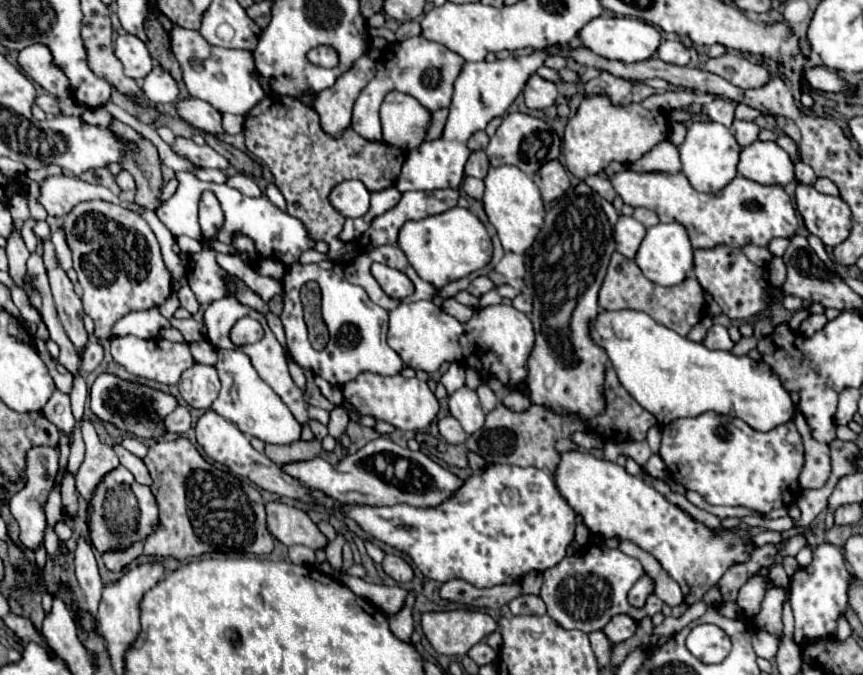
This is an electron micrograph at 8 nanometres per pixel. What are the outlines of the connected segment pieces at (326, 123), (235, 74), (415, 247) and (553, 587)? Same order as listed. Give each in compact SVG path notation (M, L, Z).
M363 55L353 69L343 73L337 83L315 97L315 111L321 119L323 131L331 137L341 137L343 129L351 127L351 115L355 99L359 97L361 89L375 77L375 61L369 55Z
M175 23L169 35L171 35L171 51L181 65L183 83L191 97L211 103L221 113L235 113L235 115L247 115L265 97L263 87L253 79L255 65L251 53L213 47L201 37L199 31L183 29Z
M453 207L445 213L419 221L407 221L407 225L399 229L397 245L405 253L415 273L423 281L435 285L435 289L443 289L447 283L483 269L493 255L493 243L485 225L469 209L463 207Z
M589 545L583 551L565 557L559 565L543 573L545 581L541 587L541 599L547 605L547 615L553 617L565 629L579 629L583 633L599 631L607 625L613 615L627 613L635 621L645 615L655 615L661 611L663 601L657 595L647 597L643 609L635 609L627 601L627 593L637 579L645 575L641 563L619 549Z

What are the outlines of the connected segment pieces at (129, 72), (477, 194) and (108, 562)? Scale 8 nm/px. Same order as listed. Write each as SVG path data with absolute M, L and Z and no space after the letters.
M129 33L121 35L115 45L115 55L123 63L125 75L131 79L141 81L153 69L153 61L147 45L135 35L129 35Z
M465 177L463 179L463 191L473 197L473 199L481 199L483 197L483 181L481 179L475 179L475 177Z
M135 543L133 547L129 547L127 551L119 551L119 553L105 553L103 555L103 563L105 563L105 567L109 569L109 571L113 571L113 573L119 573L119 571L123 571L129 563L133 563L139 555L143 553L143 543Z

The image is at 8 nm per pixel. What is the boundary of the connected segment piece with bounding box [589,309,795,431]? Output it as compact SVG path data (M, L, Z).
M631 309L601 311L589 323L589 335L599 347L605 349L627 393L643 409L653 413L659 425L667 425L667 421L673 421L679 417L697 417L699 413L705 413L711 409L715 413L739 417L755 431L771 431L773 427L791 421L795 415L795 405L789 393L783 389L779 377L773 375L763 361L753 361L747 355L737 357L729 351L711 351L703 343L689 341L677 335L675 331L671 331L669 327L659 325L643 311L631 311Z

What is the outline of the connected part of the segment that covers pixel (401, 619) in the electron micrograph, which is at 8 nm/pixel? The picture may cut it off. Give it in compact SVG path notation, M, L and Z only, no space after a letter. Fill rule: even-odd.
M411 591L407 601L405 601L405 607L395 615L395 617L389 617L389 625L391 625L391 631L403 639L403 641L411 641L411 633L413 633L413 619L411 619L411 609L413 609L413 601L415 601L415 593Z

